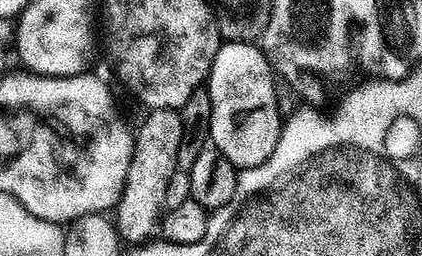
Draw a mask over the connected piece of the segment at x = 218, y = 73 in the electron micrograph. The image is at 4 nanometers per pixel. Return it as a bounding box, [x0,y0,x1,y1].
[208,39,282,170]

